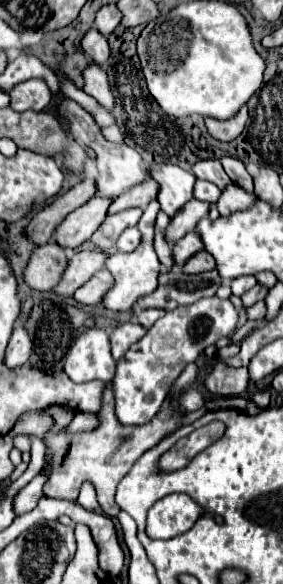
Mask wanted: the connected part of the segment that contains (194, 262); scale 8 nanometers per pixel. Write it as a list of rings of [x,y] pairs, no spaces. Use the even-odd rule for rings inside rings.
[[[200,250],[200,252],[196,252],[196,254],[182,266],[182,270],[184,270],[186,274],[200,274],[200,272],[212,270],[214,266],[216,266],[214,256],[212,256],[210,252],[206,252],[206,250]]]

